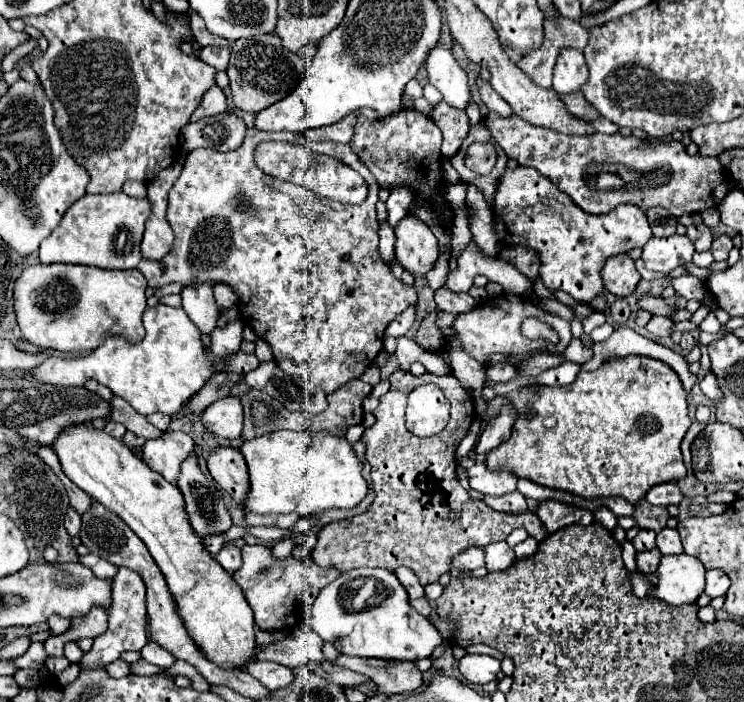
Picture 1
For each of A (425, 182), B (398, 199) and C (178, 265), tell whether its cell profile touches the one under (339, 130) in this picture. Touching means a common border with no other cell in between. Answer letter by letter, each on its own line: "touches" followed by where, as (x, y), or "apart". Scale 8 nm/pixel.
A: touches (354, 129)
B: apart
C: touches (323, 141)

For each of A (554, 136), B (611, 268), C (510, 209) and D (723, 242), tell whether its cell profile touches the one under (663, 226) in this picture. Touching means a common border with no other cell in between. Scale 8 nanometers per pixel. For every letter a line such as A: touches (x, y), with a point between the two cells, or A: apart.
A: touches (665, 209)
B: apart
C: touches (649, 225)
D: apart

